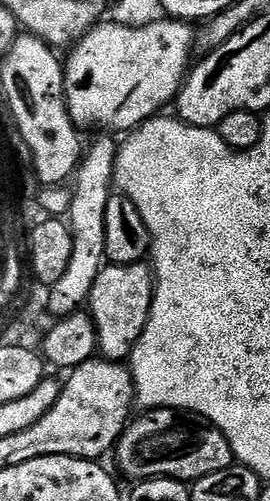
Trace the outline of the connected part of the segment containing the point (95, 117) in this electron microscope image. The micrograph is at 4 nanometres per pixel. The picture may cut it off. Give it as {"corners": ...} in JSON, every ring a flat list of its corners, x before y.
{"corners":[[165,17,156,24,145,27,123,27,113,21,101,22,87,31,67,52,64,65,64,96,68,102,68,112,77,128,100,127,101,132,131,133,140,124,153,118,168,103,177,98,193,62,194,44,197,32,191,31,187,22]]}

